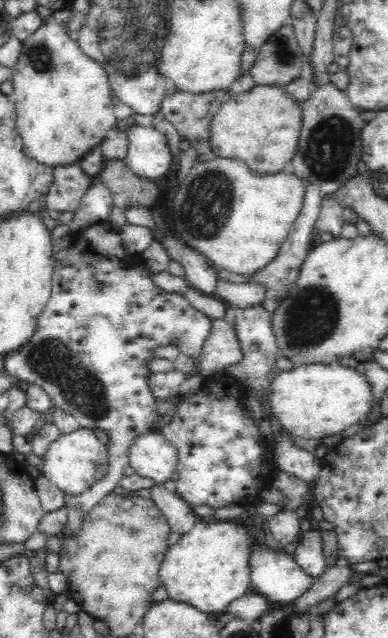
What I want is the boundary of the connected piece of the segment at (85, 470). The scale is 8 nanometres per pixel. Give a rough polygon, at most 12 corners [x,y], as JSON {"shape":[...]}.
{"shape":[[77,428],[49,446],[42,474],[78,495],[108,471],[107,446]]}

